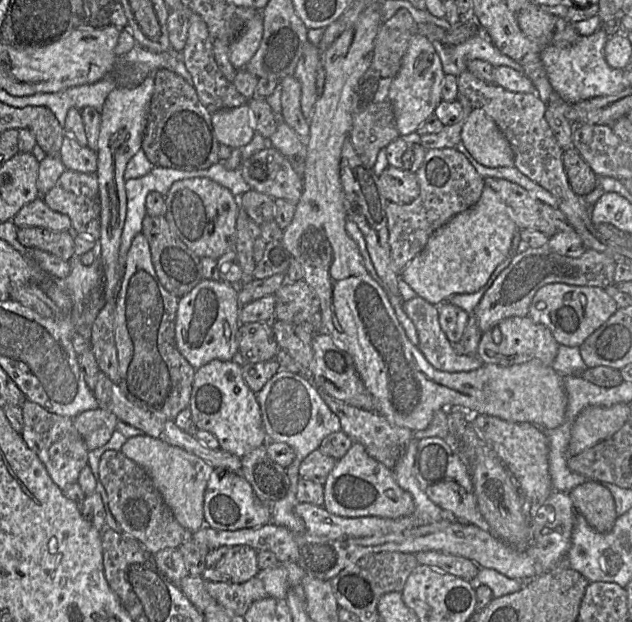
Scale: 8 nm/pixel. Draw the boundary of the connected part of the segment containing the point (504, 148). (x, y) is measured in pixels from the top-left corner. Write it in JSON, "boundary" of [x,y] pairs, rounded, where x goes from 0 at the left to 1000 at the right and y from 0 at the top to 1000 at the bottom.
{"boundary":[[[763,175],[742,183],[729,211],[729,230],[769,268],[813,268],[813,246],[804,225]]]}

